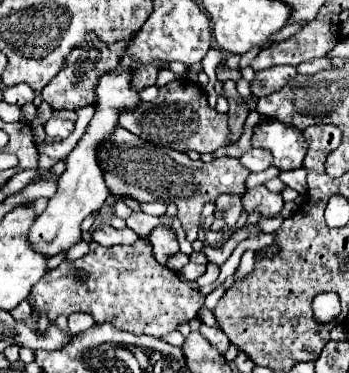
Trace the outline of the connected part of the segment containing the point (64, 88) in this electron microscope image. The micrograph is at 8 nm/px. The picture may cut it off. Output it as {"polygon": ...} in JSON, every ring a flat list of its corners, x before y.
{"polygon":[[91,35,83,45,79,45,77,49,73,49,73,53,69,53,65,67,43,87,43,91,41,91,43,101,47,101,53,109,69,109,69,111,77,111,79,107,91,105,95,101,93,89,97,85,99,75,115,69,119,65,123,51,125,51,125,41,105,45]]}

